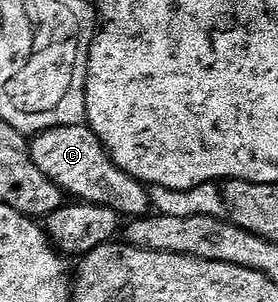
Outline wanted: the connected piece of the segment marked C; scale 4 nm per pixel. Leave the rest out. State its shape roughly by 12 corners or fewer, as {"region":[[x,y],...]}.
{"region":[[90,125],[34,134],[33,163],[64,194],[148,216],[148,186]]}

